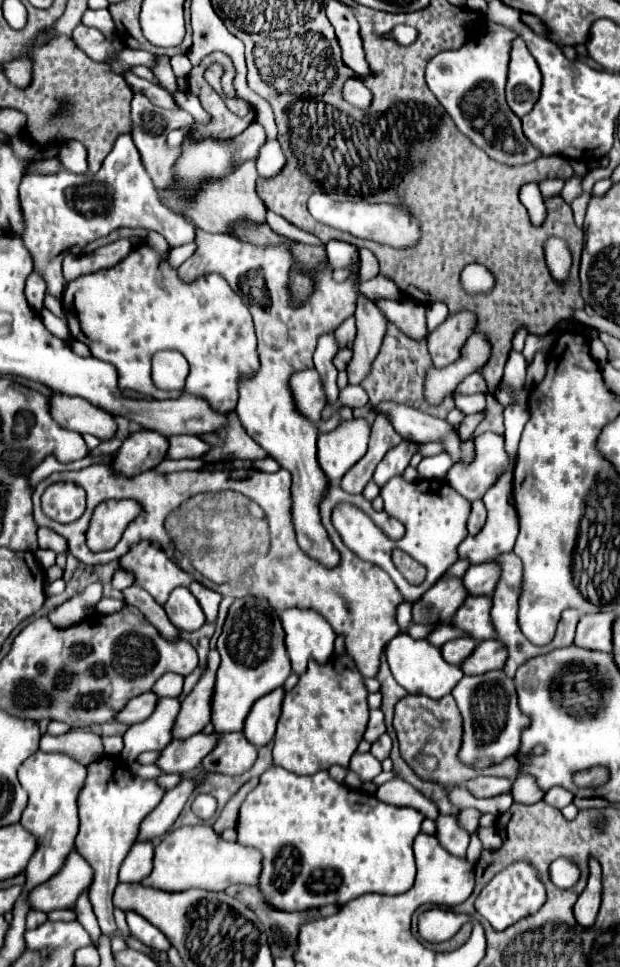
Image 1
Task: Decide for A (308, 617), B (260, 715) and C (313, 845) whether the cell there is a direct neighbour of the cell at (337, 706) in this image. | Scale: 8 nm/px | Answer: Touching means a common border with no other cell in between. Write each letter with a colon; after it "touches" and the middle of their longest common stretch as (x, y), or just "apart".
A: touches (316, 662)
B: touches (279, 716)
C: touches (298, 773)

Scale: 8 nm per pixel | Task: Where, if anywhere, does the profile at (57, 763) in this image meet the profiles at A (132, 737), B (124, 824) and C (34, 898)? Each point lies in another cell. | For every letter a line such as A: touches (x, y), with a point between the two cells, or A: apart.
A: apart
B: touches (77, 807)
C: touches (47, 879)

